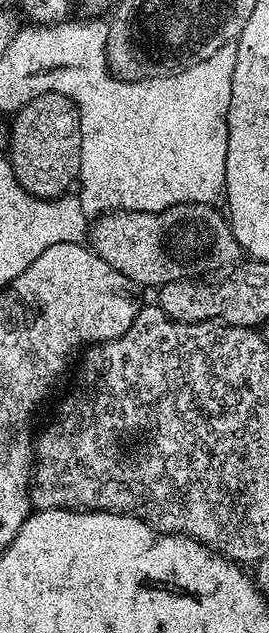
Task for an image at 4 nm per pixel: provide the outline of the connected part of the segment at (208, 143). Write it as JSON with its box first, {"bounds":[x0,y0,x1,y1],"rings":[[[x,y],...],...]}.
{"bounds":[73,42,237,217],"rings":[[[237,42],[224,45],[204,61],[173,75],[161,75],[159,79],[119,79],[111,73],[110,83],[94,83],[94,95],[86,99],[73,99],[80,113],[80,169],[76,180],[76,194],[84,213],[97,217],[107,211],[163,211],[181,203],[213,204],[214,198],[223,194],[226,186],[226,158],[228,157],[228,109],[232,101],[232,73],[236,69]]]}

